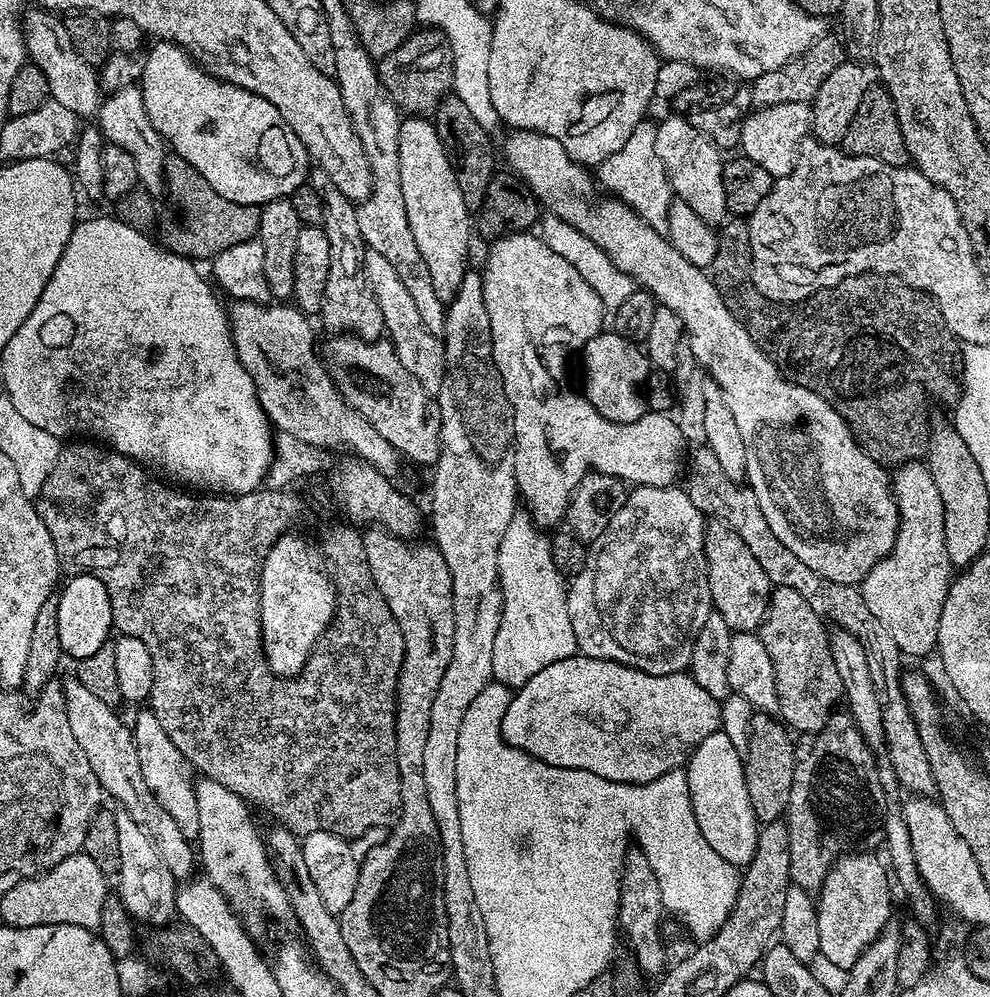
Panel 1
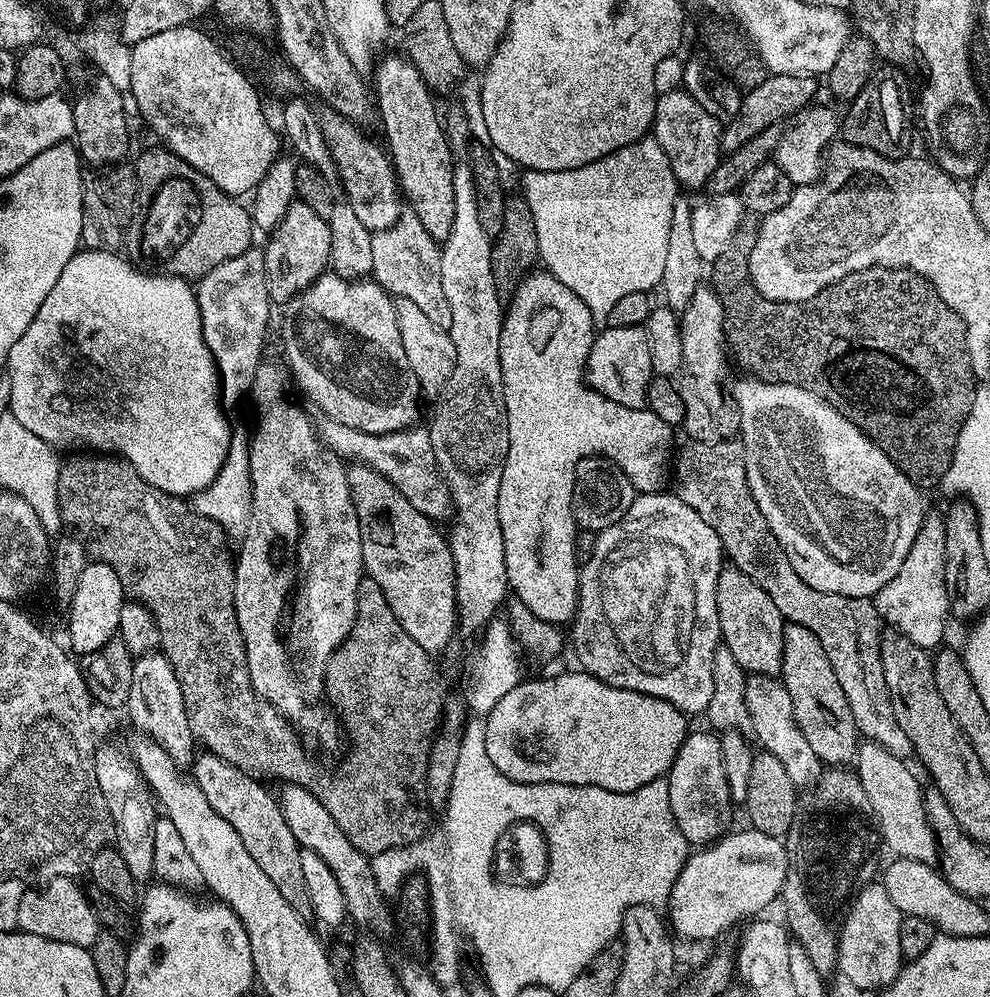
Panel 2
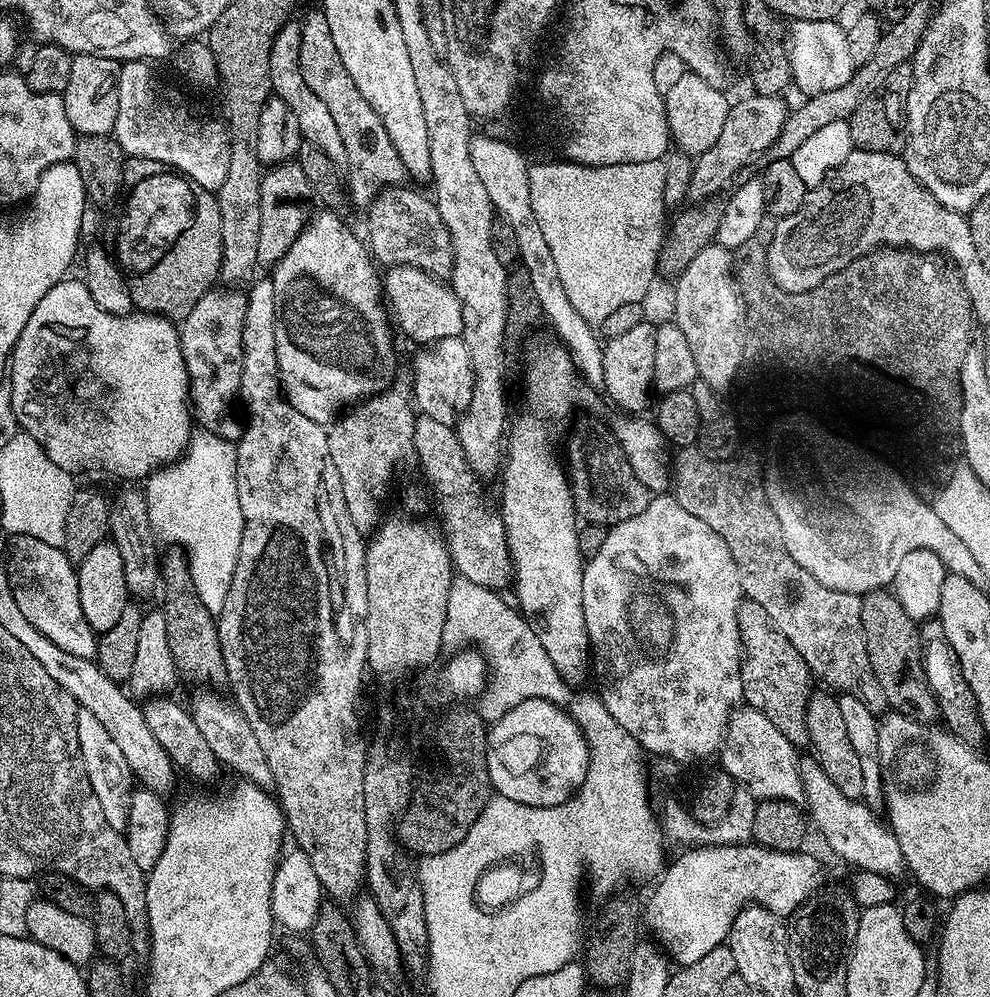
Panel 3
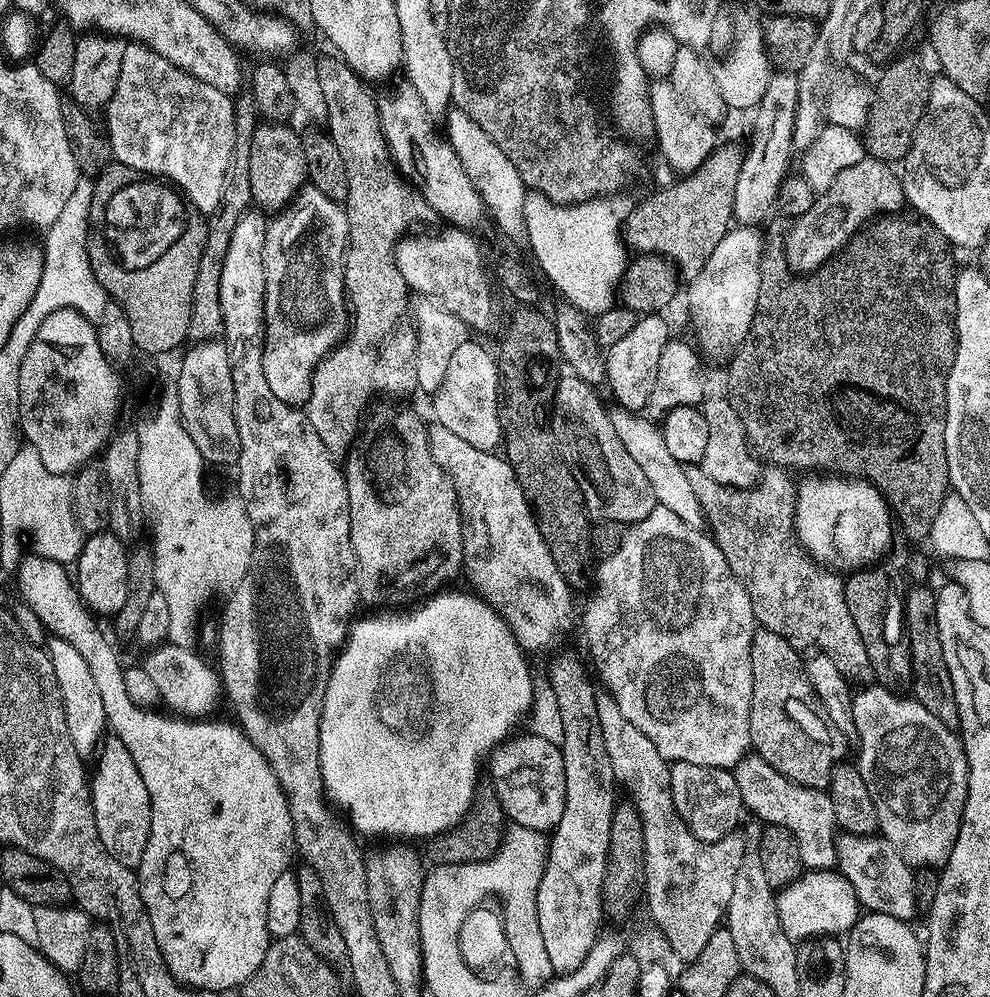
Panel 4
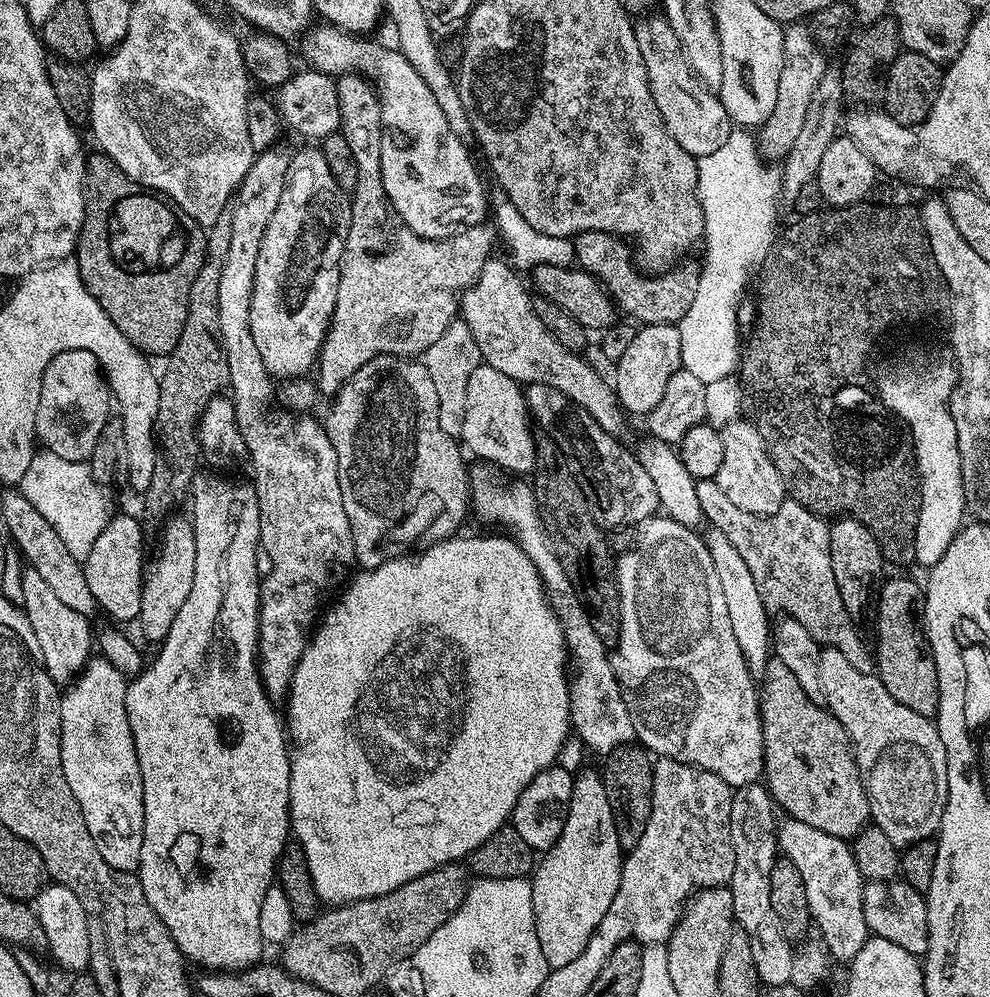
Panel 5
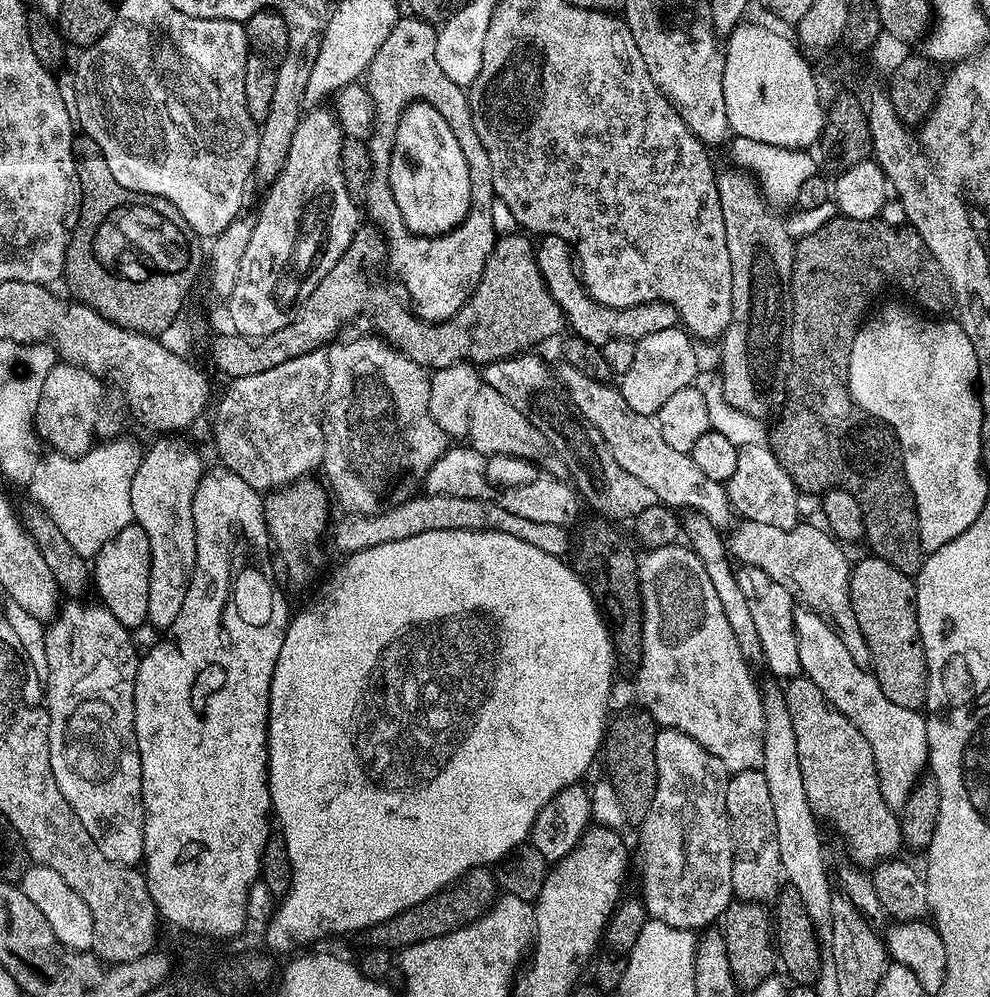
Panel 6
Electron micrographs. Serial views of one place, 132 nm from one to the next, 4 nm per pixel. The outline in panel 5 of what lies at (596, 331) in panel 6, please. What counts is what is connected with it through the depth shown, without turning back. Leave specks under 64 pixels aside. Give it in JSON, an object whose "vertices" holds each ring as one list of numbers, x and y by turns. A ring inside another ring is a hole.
{"vertices":[[609,232,576,233,574,237,574,260,579,267,583,268,591,276,596,277,607,288,609,296,612,297,613,304,616,305,617,309,623,315,624,312,628,315,625,317,631,318,641,325,679,325,680,319,686,314,686,310,690,310,690,306,694,302,694,294,698,294,700,273,697,265,688,264,685,268,676,266,671,270,662,271,659,274,645,274,643,271,638,270,637,265,634,263,634,252,630,247,629,241,618,236,612,236]]}

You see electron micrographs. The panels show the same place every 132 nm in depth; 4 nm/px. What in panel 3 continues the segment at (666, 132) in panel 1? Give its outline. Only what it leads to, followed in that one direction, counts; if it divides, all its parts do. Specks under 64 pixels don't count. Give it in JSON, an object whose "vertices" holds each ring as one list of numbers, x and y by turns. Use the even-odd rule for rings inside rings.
{"vertices":[[692,71,682,74,682,79,669,92,662,96,662,120,666,125,666,132,672,135,671,143,685,156,693,158,700,156,714,142,718,142,718,133,726,123,726,114,730,107,730,100,724,97,721,89,710,86,706,78,702,78]]}

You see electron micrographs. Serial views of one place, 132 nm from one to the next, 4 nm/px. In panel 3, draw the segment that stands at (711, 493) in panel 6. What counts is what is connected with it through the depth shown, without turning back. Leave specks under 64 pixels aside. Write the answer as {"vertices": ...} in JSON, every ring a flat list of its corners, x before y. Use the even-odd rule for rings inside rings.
{"vertices":[[408,186,384,188,367,209,367,243,377,261,384,266,409,264,437,278,452,275,452,239,442,214,438,214,435,199,411,192]]}

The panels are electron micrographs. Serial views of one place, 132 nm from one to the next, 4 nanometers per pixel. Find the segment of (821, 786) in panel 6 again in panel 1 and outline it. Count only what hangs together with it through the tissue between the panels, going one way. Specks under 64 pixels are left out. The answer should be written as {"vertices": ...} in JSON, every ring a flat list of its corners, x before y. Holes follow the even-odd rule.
{"vertices":[[712,522,707,525,704,534,704,566,708,584,706,592,712,596,711,607,720,615,722,622,733,632,756,632,764,623,764,614,768,609,768,598,774,585,762,570,758,558,750,554,750,546,734,534,726,525]]}

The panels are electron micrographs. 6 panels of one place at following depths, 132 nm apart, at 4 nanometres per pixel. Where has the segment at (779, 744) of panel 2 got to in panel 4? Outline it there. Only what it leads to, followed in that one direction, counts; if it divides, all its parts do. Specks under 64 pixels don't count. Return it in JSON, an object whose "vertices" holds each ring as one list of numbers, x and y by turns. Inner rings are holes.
{"vertices":[[844,832,836,837,836,859,840,875,848,879,850,886,854,886,861,909,890,914,890,918,906,921,917,915,916,877,889,840,879,834,859,836]]}

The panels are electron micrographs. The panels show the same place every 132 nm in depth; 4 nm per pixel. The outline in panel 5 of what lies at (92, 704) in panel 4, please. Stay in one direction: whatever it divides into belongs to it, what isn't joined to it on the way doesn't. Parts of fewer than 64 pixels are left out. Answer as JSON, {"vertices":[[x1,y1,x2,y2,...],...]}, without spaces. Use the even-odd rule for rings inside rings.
{"vertices":[[25,567,20,573,18,584,24,594,24,613,26,618,30,618,30,626,34,626,38,647,42,649,39,659,57,686,67,685,80,675,90,659,88,651,93,651,94,648,94,629,88,625,89,617,78,614,78,610,70,610,70,607,50,590,49,584,34,568]]}

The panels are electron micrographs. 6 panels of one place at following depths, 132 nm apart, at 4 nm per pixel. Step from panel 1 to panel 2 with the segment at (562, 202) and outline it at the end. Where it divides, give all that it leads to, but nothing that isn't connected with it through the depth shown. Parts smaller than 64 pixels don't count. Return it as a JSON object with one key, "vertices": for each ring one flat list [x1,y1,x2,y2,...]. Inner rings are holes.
{"vertices":[[747,379,736,380,733,384,731,381,730,384,730,395,735,400,740,415,738,439,744,446,746,478,754,494,754,502,758,502,758,510,762,510,762,518,766,518,774,538,778,538,784,553,790,558,790,566,794,566,798,578,814,586,814,590,842,594,850,598,875,597,876,592,882,590,882,586,886,586,886,582,890,582,894,574,898,574,902,562,906,562,906,554,910,554,910,546,914,546,914,538,918,538,918,530,926,515,924,500,920,497,923,496,921,489,917,488,913,480,906,478,906,474,902,474,900,467,862,429,854,426,850,418,834,410,834,406,830,406,810,390,802,390,793,384,771,384,769,380]]}

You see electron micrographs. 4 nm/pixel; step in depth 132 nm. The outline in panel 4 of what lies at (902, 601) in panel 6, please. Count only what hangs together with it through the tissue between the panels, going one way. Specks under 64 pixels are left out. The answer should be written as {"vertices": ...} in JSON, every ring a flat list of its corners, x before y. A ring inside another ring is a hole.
{"vertices":[[912,586,909,592,903,597,904,603,904,633,908,635,908,649,912,655,912,683,910,692,914,699,922,706,926,706,926,710,930,710,930,714,934,714,934,718,938,718,938,722,942,722,946,727,955,729,960,723,958,718,958,706,954,702,954,686,950,682,950,674,946,670,946,662,942,658,942,642,938,638,938,626,936,625,936,592,933,589,924,587,928,586]]}

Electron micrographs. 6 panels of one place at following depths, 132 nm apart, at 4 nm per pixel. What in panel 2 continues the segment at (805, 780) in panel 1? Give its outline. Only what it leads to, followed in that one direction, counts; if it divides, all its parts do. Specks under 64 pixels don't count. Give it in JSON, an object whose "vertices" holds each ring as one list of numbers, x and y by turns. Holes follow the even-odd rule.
{"vertices":[[825,771,809,792,812,793,805,800,803,797,802,807,796,814,796,821,792,823,787,836,782,840,788,855,788,873,782,891,785,916,783,919,795,943,801,944,806,954,810,954,810,962,814,962,814,970,818,970,821,976,828,978,837,971,840,962,838,946,842,913,864,885,873,883,876,855,879,854,880,848,882,852,882,837,880,826,872,815,870,798,860,785,860,778,855,771]]}

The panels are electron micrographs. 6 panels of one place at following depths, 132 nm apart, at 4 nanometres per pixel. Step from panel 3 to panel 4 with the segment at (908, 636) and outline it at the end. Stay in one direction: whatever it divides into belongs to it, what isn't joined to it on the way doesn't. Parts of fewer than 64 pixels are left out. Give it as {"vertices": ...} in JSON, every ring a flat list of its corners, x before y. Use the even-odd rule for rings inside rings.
{"vertices":[[869,566,856,569,844,580,844,597,846,606,850,608,850,614,854,618,854,626,858,626,858,634,862,634,862,643,866,646,866,654,870,658,873,677,885,688,907,689,912,683,912,655,908,649,908,635,904,633,902,592,892,585,891,578,880,569,880,566]]}

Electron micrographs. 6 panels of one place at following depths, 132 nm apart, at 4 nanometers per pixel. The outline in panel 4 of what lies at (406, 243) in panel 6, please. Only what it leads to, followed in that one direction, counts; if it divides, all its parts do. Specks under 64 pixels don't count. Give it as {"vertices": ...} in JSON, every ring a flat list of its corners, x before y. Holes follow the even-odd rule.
{"vertices":[[332,56,319,57,316,69,322,98,326,98,326,131,334,146,338,146,342,162,346,162,346,178,350,178,344,291,351,320,343,341,323,356,314,370,306,417,326,450,340,458,356,439,362,417,370,401,376,398,371,396,389,392,392,395,389,397,404,398,400,396,417,391,418,362,416,326,410,315,410,289,396,265,396,243,412,224,409,189,388,153,376,110,377,97,368,93,368,84,355,68]]}

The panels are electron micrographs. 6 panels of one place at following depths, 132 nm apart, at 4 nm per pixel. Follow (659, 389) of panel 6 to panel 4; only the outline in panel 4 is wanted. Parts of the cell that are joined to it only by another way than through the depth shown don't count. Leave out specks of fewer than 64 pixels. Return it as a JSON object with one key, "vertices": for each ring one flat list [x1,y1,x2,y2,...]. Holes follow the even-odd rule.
{"vertices":[[663,315,640,316,630,334,625,334,619,342,614,342,614,346,606,349,604,352,606,386,612,390,621,409,637,414,647,409,650,390,654,390,654,378,658,378,658,361,662,359,662,350,666,350,669,338,670,329]]}

